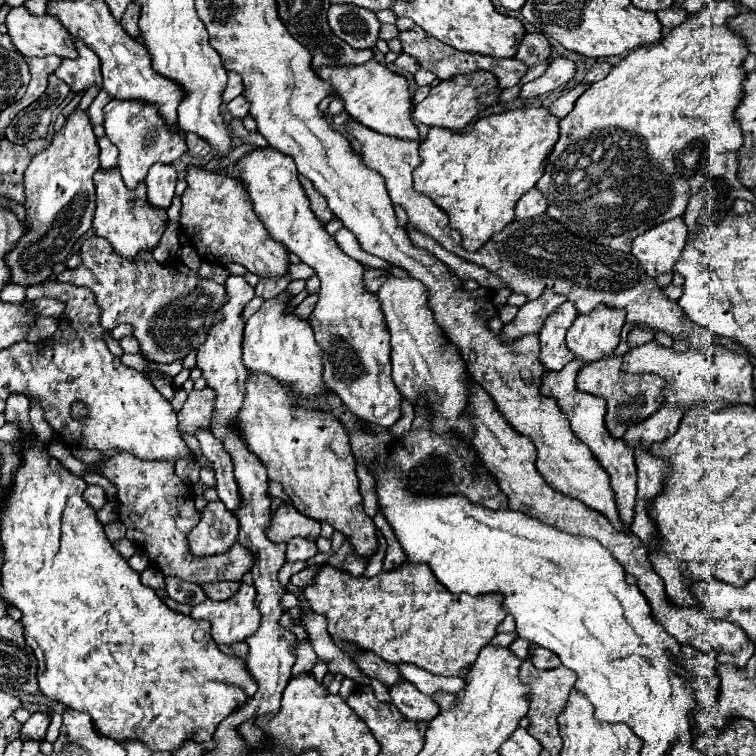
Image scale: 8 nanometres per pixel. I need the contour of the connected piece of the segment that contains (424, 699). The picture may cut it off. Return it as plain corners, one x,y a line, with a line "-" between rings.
405,680
405,684
397,684
397,688
391,688
391,702
399,708
399,712
407,718
407,720
421,720
427,722
431,720
439,706
435,704
435,700
431,700
431,696
421,694
411,682

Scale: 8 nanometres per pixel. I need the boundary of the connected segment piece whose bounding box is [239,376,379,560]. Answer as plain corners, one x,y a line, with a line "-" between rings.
249,376
245,404
239,412
239,432
249,450
265,464
269,480
283,486
299,512
331,524
351,542
355,556
371,560
377,554
379,540
373,520
363,512
347,430
333,414
295,410
291,400
293,396
269,376

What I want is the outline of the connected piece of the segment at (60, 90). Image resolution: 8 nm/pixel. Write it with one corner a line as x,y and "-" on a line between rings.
53,74
45,94
11,120
11,124
5,128
5,138
13,144
27,144
29,140
45,138
55,108
61,106
67,96
69,86

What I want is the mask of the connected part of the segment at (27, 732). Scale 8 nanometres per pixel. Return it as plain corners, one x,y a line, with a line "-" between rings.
31,714
31,718
21,726
21,740
43,740
47,726
49,726
49,716
47,714

